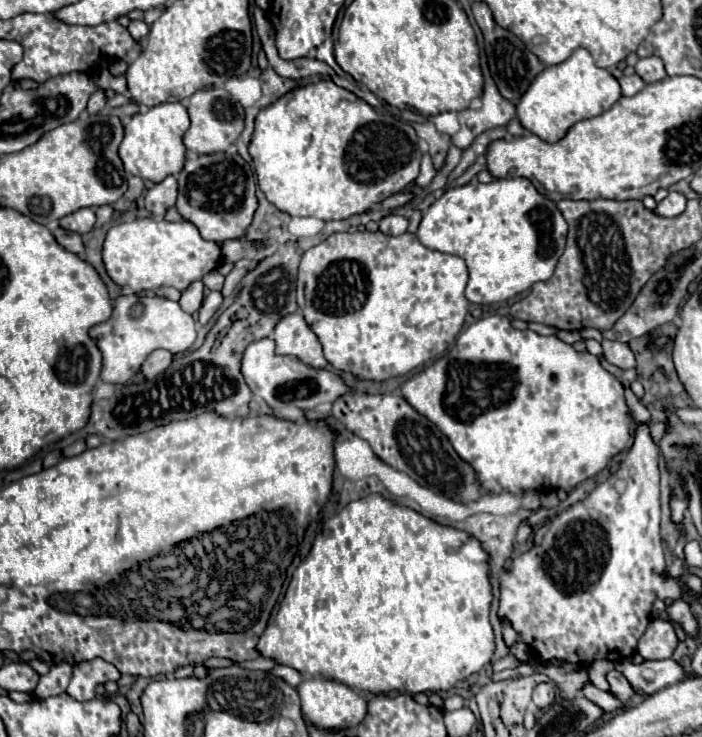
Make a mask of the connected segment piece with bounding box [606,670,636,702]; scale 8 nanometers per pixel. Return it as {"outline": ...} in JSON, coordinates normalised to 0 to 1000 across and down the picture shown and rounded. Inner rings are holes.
{"outline":[[[872,909],[872,912],[866,912],[863,920],[866,920],[866,925],[869,925],[869,939],[875,942],[875,947],[880,947],[880,950],[886,950],[886,953],[895,953],[895,950],[906,942],[903,934],[900,934],[900,928],[892,923],[889,915]]]}

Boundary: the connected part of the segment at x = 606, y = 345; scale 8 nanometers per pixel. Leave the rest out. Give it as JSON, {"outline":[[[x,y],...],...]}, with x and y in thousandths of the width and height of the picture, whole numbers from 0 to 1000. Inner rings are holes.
{"outline":[[[858,461],[858,472],[860,472],[860,486],[880,497],[880,499],[903,499],[906,488],[900,475],[895,472],[895,467],[889,464],[872,464],[872,461]]]}

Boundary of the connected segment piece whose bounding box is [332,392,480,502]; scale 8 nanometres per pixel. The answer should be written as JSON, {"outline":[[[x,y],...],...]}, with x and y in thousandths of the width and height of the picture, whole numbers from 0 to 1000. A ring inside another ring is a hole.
{"outline":[[[496,532],[476,545],[473,564],[487,570],[493,583],[521,597],[544,627],[581,643],[598,659],[638,673],[647,681],[675,681],[684,676],[672,632],[655,624],[638,594],[624,581],[618,583],[618,575],[593,559],[573,535],[530,537]]]}

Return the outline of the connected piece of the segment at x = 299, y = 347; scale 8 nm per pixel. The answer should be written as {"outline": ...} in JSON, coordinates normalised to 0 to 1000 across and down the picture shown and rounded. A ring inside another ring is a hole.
{"outline":[[[427,423],[405,429],[393,445],[390,445],[390,464],[393,464],[393,480],[410,480],[422,483],[427,491],[450,499],[467,499],[467,491],[459,480],[459,469],[433,437],[433,429]]]}

